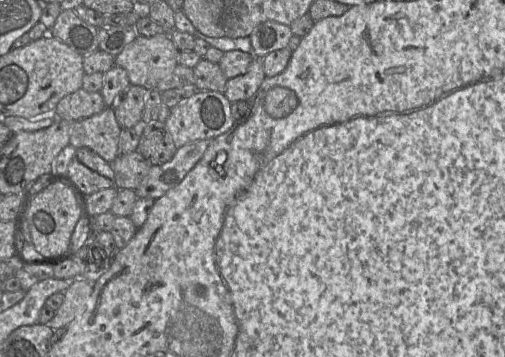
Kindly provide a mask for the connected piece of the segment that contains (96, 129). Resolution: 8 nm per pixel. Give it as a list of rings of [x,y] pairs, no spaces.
[[[113,107],[71,123],[69,144],[75,148],[90,148],[112,163],[120,154],[120,127]]]

